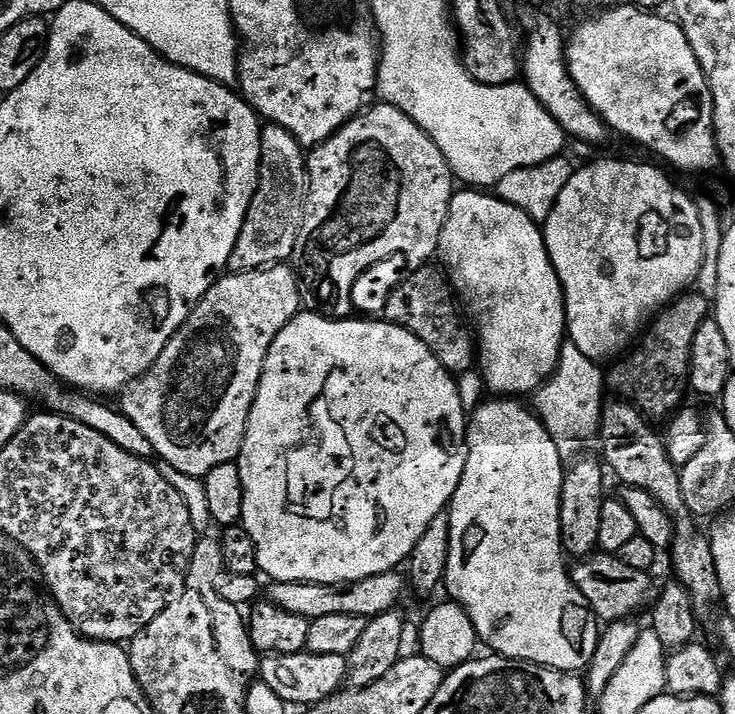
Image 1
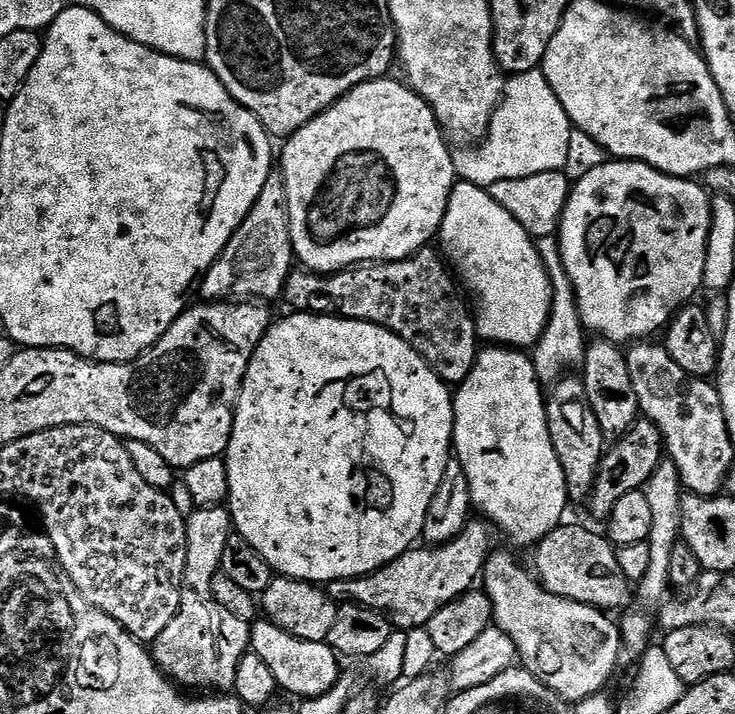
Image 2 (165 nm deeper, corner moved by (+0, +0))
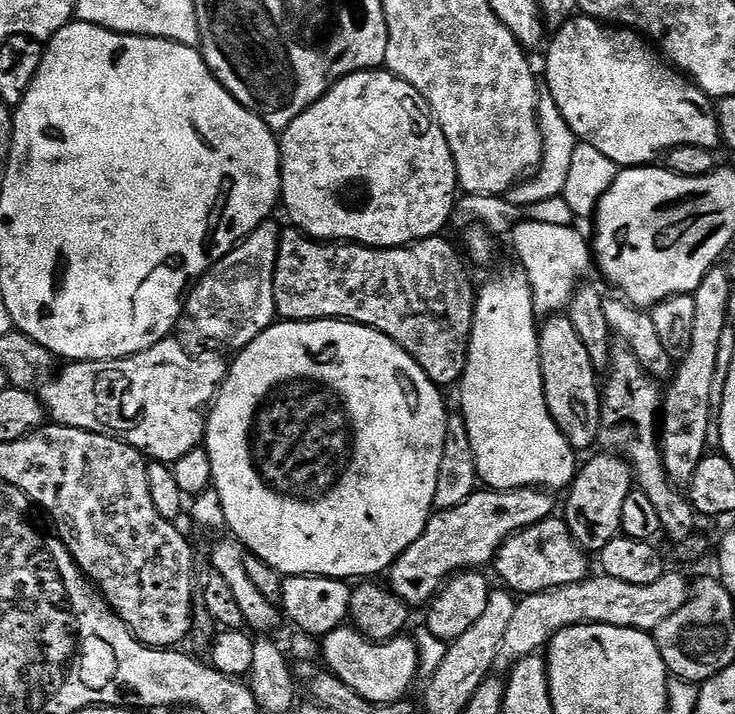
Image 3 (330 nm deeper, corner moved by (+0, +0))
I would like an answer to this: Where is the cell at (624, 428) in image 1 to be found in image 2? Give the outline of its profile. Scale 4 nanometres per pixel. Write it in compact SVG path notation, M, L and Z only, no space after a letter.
M596 338L584 349L582 379L586 386L586 398L598 426L602 426L605 441L615 442L632 428L632 423L641 415L638 394L634 394L634 382L630 379L630 366L625 349L613 340Z

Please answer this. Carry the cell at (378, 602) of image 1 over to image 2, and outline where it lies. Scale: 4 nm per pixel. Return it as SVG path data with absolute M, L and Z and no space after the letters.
M473 519L462 530L462 534L450 542L439 546L416 546L377 572L349 580L328 581L327 594L340 604L361 604L383 612L397 629L423 629L430 618L442 610L442 606L473 591L475 584L472 583L475 580L477 583L483 577L488 557L494 551L491 530L483 519Z

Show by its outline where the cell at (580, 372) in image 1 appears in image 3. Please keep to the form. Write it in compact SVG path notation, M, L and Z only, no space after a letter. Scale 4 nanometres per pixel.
M521 218L511 230L510 240L513 250L520 255L522 270L528 275L537 317L563 313L581 283L580 271L593 267L594 252L589 237L587 240L572 224L554 225Z

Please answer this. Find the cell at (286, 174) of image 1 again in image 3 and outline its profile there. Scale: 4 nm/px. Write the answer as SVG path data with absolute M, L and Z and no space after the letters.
M265 222L251 232L245 240L240 241L217 262L212 265L199 280L195 281L194 287L186 296L186 316L192 319L192 324L208 340L217 340L225 344L231 350L244 348L258 334L262 334L277 319L276 303L274 302L274 274L276 273L276 259L280 249L282 235L281 225Z

